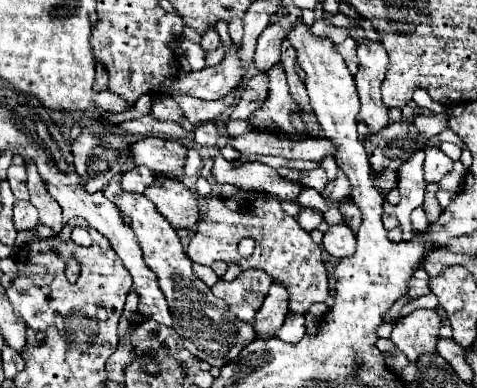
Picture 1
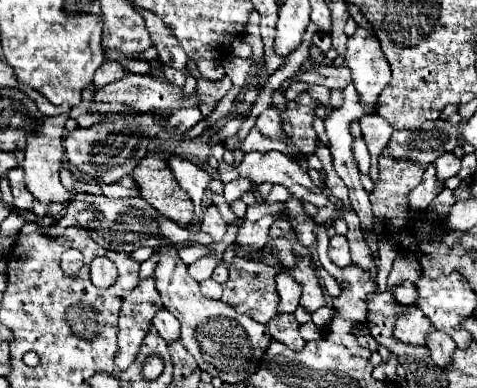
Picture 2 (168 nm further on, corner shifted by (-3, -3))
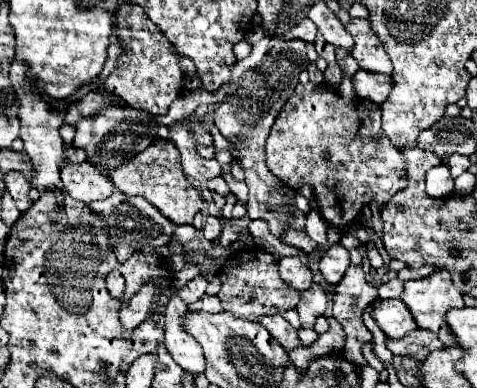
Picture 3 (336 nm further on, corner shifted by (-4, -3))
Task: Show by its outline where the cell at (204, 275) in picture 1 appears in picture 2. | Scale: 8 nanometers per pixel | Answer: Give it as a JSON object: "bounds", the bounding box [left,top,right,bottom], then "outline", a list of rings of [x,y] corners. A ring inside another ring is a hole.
{"bounds":[201,279,223,299],"outline":[[[207,279],[201,283],[201,293],[209,299],[221,299],[221,293],[223,293],[223,287],[219,283],[215,283],[213,279]]]}

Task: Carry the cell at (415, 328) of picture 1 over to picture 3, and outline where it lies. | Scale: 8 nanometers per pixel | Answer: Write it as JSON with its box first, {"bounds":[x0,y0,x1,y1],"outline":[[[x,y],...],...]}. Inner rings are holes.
{"bounds":[372,299,418,339],"outline":[[[378,299],[372,311],[374,321],[390,339],[402,339],[410,331],[418,329],[410,309],[402,299]]]}

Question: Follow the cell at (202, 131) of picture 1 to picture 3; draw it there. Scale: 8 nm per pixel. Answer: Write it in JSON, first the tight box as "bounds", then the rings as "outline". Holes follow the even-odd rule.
{"bounds":[266,83,404,227],"outline":[[[308,83],[308,85],[296,85],[292,97],[284,103],[278,119],[272,125],[272,131],[266,141],[266,163],[278,175],[286,185],[294,185],[294,189],[300,189],[302,185],[312,185],[314,195],[320,205],[322,217],[334,225],[334,227],[346,227],[350,223],[356,223],[360,219],[362,207],[368,205],[370,201],[378,201],[378,205],[386,205],[390,197],[398,191],[404,189],[404,165],[402,157],[398,157],[398,149],[384,137],[384,145],[374,143],[376,137],[382,137],[382,127],[380,127],[380,113],[378,105],[356,99],[350,105],[346,105],[338,93],[328,85],[328,83]],[[324,153],[330,153],[326,159]]]}

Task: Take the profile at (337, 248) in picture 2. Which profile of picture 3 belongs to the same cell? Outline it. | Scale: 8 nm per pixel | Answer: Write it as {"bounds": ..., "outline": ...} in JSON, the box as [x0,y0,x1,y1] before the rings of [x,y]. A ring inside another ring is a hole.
{"bounds":[320,243,350,283],"outline":[[[340,243],[336,245],[328,245],[326,251],[322,253],[322,261],[320,261],[320,273],[324,275],[324,279],[328,283],[338,283],[346,269],[350,265],[350,257],[348,257],[348,249],[342,247]]]}

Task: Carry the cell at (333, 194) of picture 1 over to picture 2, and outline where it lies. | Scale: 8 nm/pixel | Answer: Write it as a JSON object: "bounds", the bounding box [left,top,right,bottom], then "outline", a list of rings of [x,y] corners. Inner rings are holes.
{"bounds":[217,151,329,207],"outline":[[[253,151],[253,153],[245,153],[245,157],[243,157],[243,161],[241,161],[239,167],[231,167],[231,165],[227,165],[227,163],[221,161],[219,167],[217,167],[217,173],[219,173],[219,179],[223,183],[229,183],[231,179],[237,179],[237,177],[249,177],[253,183],[283,185],[293,197],[303,199],[307,203],[313,203],[315,207],[323,207],[323,205],[329,203],[327,195],[313,185],[309,173],[301,165],[297,165],[293,159],[289,159],[287,155],[283,155],[279,151],[269,151],[269,153],[257,153],[257,151]]]}

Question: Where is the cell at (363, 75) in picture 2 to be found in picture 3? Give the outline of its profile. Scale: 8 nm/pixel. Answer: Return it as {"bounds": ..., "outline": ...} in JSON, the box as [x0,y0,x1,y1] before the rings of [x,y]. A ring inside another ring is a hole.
{"bounds":[346,19,392,75],"outline":[[[352,19],[346,25],[346,31],[354,37],[352,57],[356,59],[360,69],[372,71],[372,73],[382,73],[382,75],[392,73],[390,57],[386,55],[380,39],[372,31],[368,19]]]}

